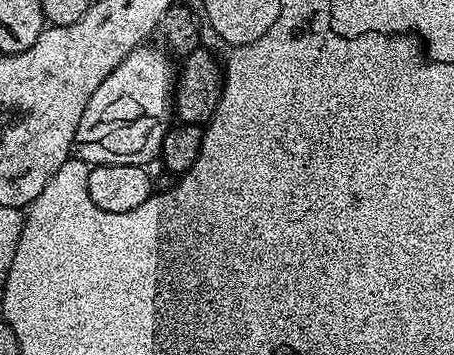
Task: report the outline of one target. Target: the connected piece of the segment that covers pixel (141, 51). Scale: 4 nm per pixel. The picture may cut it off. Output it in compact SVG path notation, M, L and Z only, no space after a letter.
M152 46L134 48L132 52L130 52L121 62L121 66L117 66L117 70L113 70L113 74L109 74L109 78L105 78L105 82L101 82L101 86L97 86L97 90L94 92L93 98L89 98L89 106L85 106L85 114L81 114L81 126L77 126L77 134L75 135L75 147L74 147L74 151L77 153L78 159L86 160L88 165L94 166L96 164L141 164L147 166L150 165L149 162L151 159L154 161L156 157L158 157L159 151L161 150L161 142L165 138L165 134L168 132L168 130L170 130L173 127L173 113L175 110L175 81L177 79L177 68L176 65L174 66L171 65L172 57L168 55L168 53L164 51L162 47L160 47L161 49L151 48L151 47Z

